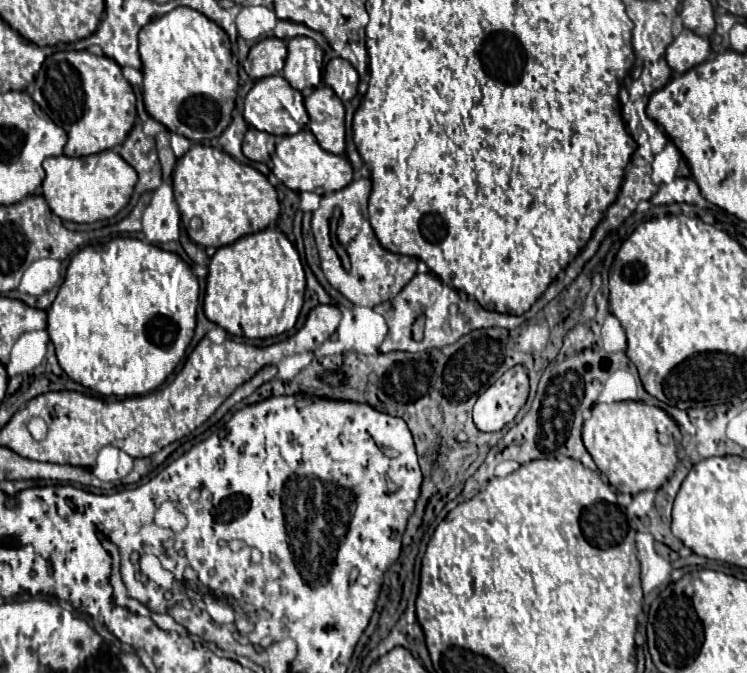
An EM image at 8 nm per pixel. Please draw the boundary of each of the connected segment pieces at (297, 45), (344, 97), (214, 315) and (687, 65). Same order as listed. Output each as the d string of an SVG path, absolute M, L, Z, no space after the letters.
M298 36L288 42L282 76L292 88L316 88L321 83L322 68L323 50L312 38Z
M332 58L324 68L324 82L330 86L342 102L348 102L356 96L358 88L358 72L352 68L348 60Z
M266 228L216 250L208 266L204 314L232 336L270 338L294 328L305 290L298 250L278 228Z
M686 28L666 48L668 66L680 74L702 64L704 60L708 60L708 56L710 56L710 42Z

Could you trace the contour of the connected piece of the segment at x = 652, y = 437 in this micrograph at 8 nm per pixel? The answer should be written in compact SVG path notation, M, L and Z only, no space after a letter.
M612 402L612 404L596 404L592 408L590 420L584 422L582 440L590 456L594 458L600 472L606 472L608 482L628 494L638 494L642 490L658 490L668 476L674 472L678 464L678 448L682 442L682 434L676 422L658 406L646 406L642 402Z

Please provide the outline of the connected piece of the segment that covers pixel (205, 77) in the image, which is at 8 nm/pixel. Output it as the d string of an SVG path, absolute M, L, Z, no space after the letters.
M180 6L144 26L138 38L148 114L194 142L218 138L230 124L238 88L238 64L232 60L226 32L204 14Z

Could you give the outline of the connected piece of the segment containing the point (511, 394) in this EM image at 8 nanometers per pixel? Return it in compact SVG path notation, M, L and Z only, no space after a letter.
M514 366L502 374L474 406L474 424L480 432L498 432L514 420L528 398L528 374L524 366Z

